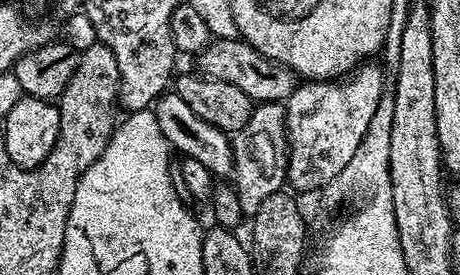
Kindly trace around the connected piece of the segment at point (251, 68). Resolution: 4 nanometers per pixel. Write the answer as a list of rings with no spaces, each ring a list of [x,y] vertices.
[[[242,38],[238,39],[215,39],[204,51],[197,56],[198,74],[208,79],[225,81],[226,84],[235,85],[248,95],[252,101],[265,103],[283,103],[295,91],[297,76],[294,71],[285,65],[265,57],[257,49],[253,49]]]

